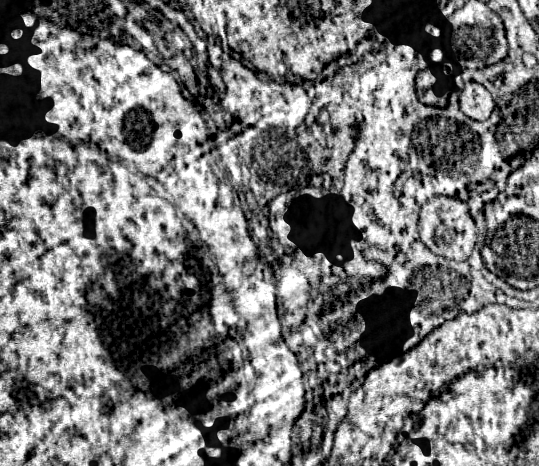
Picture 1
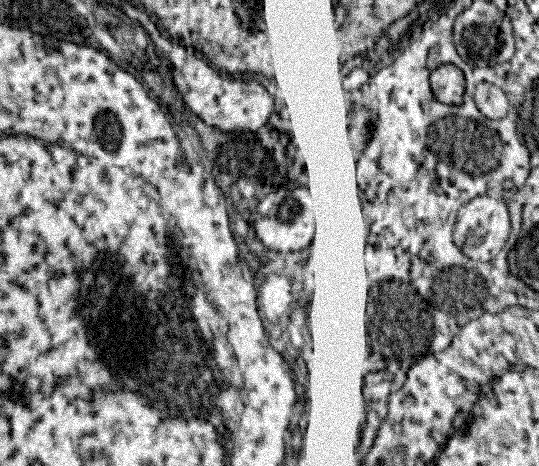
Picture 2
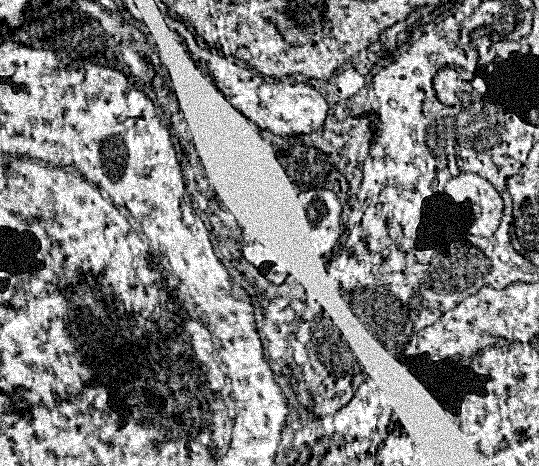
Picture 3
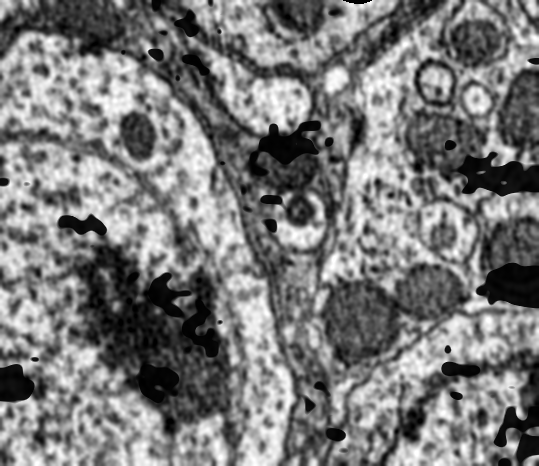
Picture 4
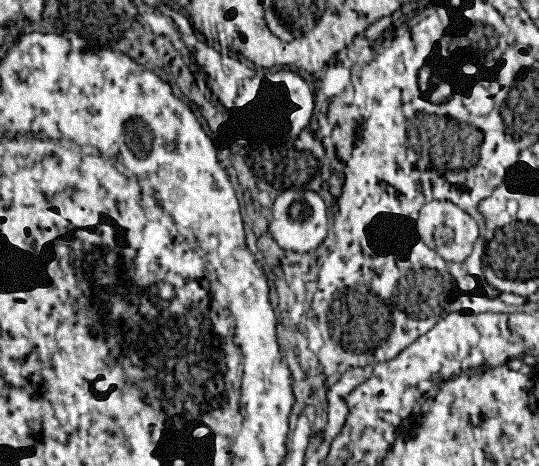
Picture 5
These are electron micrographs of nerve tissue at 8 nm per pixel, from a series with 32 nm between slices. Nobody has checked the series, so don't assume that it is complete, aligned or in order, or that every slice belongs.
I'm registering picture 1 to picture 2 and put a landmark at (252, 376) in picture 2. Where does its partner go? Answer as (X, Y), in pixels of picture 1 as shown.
(262, 376)

